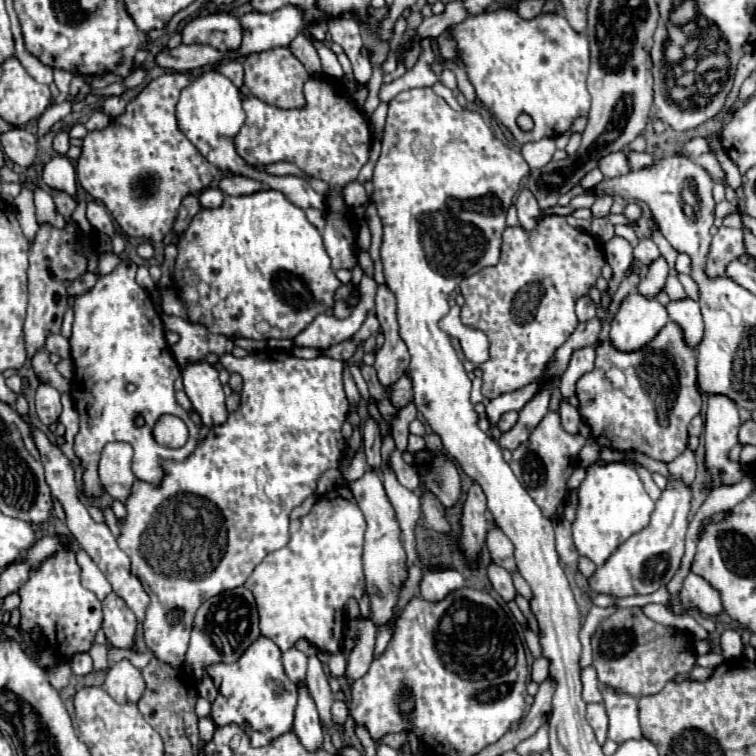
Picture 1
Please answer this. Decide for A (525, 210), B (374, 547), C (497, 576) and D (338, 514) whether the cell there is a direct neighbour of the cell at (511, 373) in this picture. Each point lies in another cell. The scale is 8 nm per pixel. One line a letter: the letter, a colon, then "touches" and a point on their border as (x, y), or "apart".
A: touches (533, 227)
B: apart
C: apart
D: apart

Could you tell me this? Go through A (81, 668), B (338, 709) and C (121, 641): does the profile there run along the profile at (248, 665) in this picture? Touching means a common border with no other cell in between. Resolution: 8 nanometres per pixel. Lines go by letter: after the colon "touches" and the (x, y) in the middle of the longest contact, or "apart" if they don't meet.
A: apart
B: apart
C: apart

